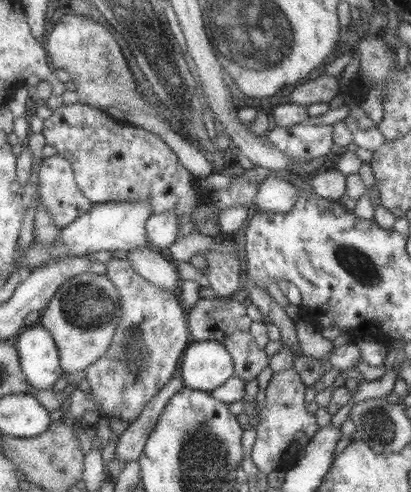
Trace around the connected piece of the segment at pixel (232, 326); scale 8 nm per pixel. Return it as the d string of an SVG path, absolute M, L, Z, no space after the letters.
M217 296L213 300L199 299L198 302L194 305L194 307L187 308L187 310L188 310L188 314L190 316L188 318L188 328L189 328L189 333L192 338L192 341L218 341L218 342L221 342L228 349L228 352L231 354L232 362L234 362L234 367L235 367L234 372L235 372L236 377L239 377L244 382L254 381L254 380L256 380L258 375L262 372L262 370L264 370L266 367L268 367L268 365L270 363L270 357L268 357L268 354L265 353L265 349L260 348L260 346L258 346L258 344L256 344L254 337L251 335L250 327L252 324L252 319L250 319L250 317L248 317L248 315L246 315L246 306L244 306L244 304L236 301L236 299L234 299L234 300L231 299L231 297L218 297Z

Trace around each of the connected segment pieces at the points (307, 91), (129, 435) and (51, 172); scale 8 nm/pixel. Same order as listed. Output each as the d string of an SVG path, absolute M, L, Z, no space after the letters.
M320 73L316 79L312 78L295 87L286 96L285 101L307 106L315 102L329 103L338 93L338 79L340 77L341 75Z
M174 374L172 379L152 398L151 402L140 414L139 419L130 424L130 427L118 438L116 457L114 459L137 460L144 451L146 442L160 419L166 404L176 392L184 386L184 378Z
M60 154L46 157L39 177L40 196L62 228L78 221L94 204L83 194L75 167L68 159Z

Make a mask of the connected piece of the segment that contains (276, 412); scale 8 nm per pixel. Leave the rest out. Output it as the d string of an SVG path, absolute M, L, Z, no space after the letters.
M292 368L272 376L266 391L265 406L257 414L256 443L252 446L251 458L259 472L286 470L318 430L317 419L306 410L305 393L307 386L301 376Z

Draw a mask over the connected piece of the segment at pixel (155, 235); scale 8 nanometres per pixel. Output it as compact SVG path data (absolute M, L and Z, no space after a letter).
M152 214L145 226L151 248L166 252L179 238L181 224L177 214Z

